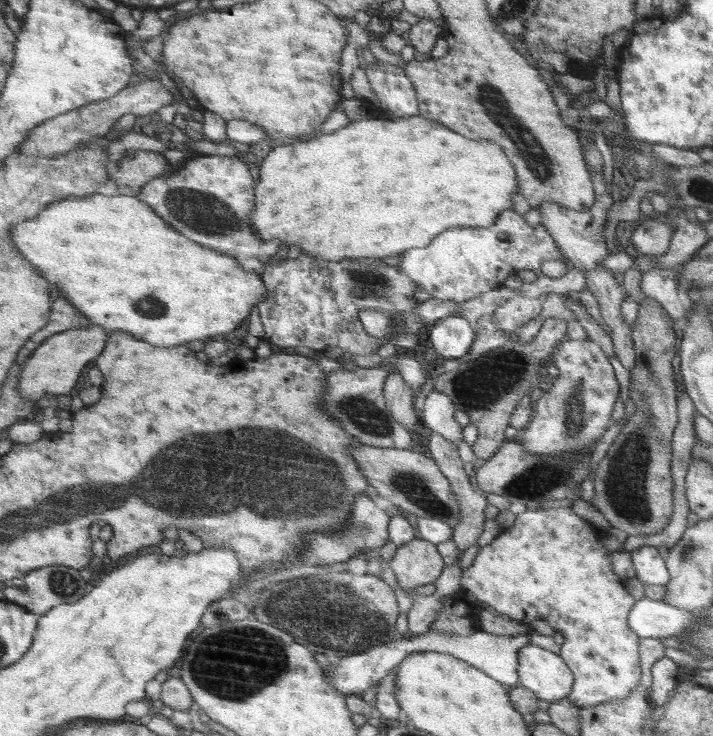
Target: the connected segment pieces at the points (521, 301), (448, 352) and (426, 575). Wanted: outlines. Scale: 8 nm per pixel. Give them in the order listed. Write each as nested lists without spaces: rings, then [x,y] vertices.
[[[516,295],[504,301],[492,314],[492,320],[497,328],[505,334],[514,333],[522,328],[528,320],[541,314],[542,299],[528,298]]]
[[[456,313],[438,319],[431,326],[428,346],[432,346],[440,358],[460,360],[469,354],[476,338],[469,320]]]
[[[416,538],[397,548],[395,556],[388,563],[394,571],[398,584],[402,589],[415,589],[420,584],[433,583],[441,576],[444,562],[442,562],[438,551],[434,543]]]

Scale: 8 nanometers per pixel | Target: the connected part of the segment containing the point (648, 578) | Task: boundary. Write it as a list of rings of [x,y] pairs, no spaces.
[[[642,545],[631,551],[632,564],[634,565],[635,577],[643,585],[665,585],[671,579],[671,573],[658,553],[656,547]]]

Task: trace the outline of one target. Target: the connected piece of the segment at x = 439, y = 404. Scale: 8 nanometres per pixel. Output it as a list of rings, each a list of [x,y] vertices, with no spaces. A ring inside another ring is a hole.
[[[438,390],[428,392],[424,398],[424,412],[421,424],[434,432],[442,435],[446,440],[458,446],[463,438],[463,429],[455,420],[456,407],[450,401],[450,397]]]

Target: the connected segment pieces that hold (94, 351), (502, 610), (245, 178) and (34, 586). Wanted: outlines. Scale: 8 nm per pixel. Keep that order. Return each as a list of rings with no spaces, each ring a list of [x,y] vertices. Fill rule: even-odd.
[[[93,322],[86,328],[72,329],[51,336],[36,349],[25,364],[20,374],[20,393],[26,399],[31,398],[34,401],[40,401],[49,395],[71,394],[80,382],[80,374],[84,372],[84,368],[93,365],[105,351],[109,338],[109,329]]]
[[[526,509],[518,514],[512,528],[501,530],[490,544],[480,547],[472,565],[463,570],[459,586],[494,613],[506,614],[528,628],[533,620],[546,620],[564,636],[559,655],[566,659],[575,676],[572,692],[566,698],[579,708],[628,699],[640,680],[640,636],[628,623],[636,600],[624,590],[620,578],[612,574],[610,556],[600,544],[599,531],[571,510]]]
[[[198,155],[172,174],[152,180],[137,194],[152,204],[178,232],[208,248],[229,253],[240,259],[256,257],[267,264],[282,246],[281,240],[262,240],[253,231],[252,212],[256,198],[252,196],[252,176],[238,157]]]
[[[66,565],[40,568],[38,572],[30,572],[30,576],[26,576],[25,588],[10,585],[10,592],[5,592],[5,596],[11,602],[18,603],[43,617],[56,606],[74,604],[74,602],[82,600],[86,594],[90,594],[90,590],[92,590],[90,582],[80,574],[80,571],[80,569],[76,570],[76,568]]]

